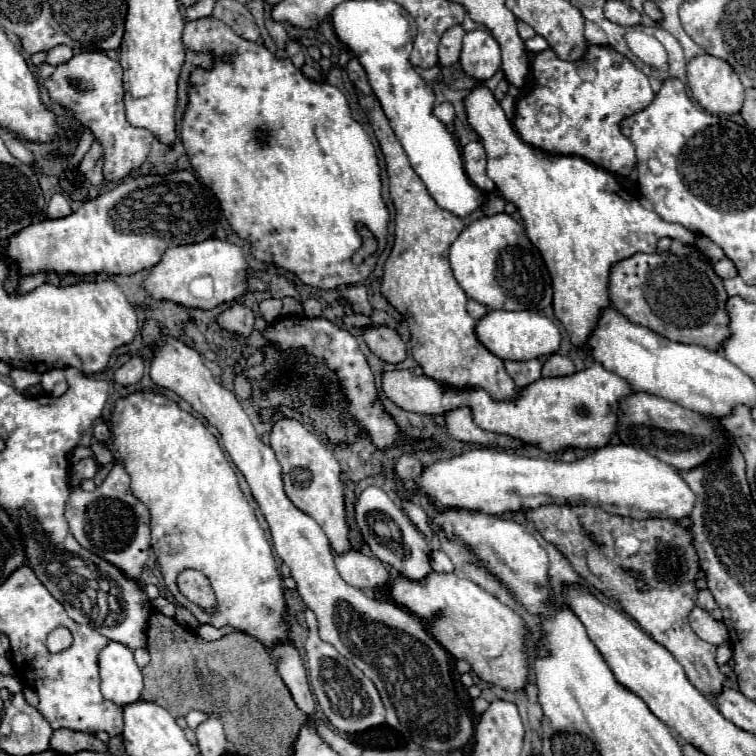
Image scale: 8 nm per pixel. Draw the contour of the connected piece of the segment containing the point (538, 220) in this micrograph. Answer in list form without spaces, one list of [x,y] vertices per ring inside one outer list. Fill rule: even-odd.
[[[477,84],[471,88],[469,96],[465,98],[465,112],[467,122],[473,132],[483,142],[483,148],[489,156],[487,160],[487,176],[495,182],[499,194],[513,202],[525,222],[527,238],[533,246],[541,252],[553,282],[553,310],[561,324],[571,334],[571,342],[577,346],[585,346],[599,314],[603,308],[609,306],[607,298],[607,278],[611,266],[623,258],[629,258],[635,252],[655,252],[657,240],[663,236],[671,236],[685,244],[695,244],[695,234],[683,228],[681,224],[669,224],[661,220],[655,212],[645,210],[637,198],[629,196],[623,186],[617,182],[615,174],[587,162],[579,156],[555,156],[539,150],[531,144],[525,144],[511,122],[507,120],[499,100],[485,84]]]

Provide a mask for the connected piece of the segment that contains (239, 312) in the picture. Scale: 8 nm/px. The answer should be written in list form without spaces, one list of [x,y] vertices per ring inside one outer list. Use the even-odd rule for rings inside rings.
[[[233,304],[217,316],[217,324],[219,328],[227,330],[229,334],[235,334],[237,338],[247,338],[253,332],[255,324],[253,310],[243,304]]]

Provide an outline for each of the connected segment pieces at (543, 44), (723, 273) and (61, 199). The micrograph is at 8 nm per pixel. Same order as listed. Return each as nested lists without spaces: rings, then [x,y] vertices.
[[[533,36],[533,38],[529,38],[529,40],[525,42],[525,46],[527,46],[529,52],[535,52],[535,54],[549,48],[549,44],[547,44],[547,40],[545,40],[543,36]]]
[[[723,258],[719,262],[711,262],[711,266],[713,266],[715,274],[719,274],[721,278],[733,278],[733,276],[737,276],[737,268],[735,268],[735,264],[729,258]]]
[[[53,194],[47,204],[47,218],[63,218],[69,214],[71,214],[71,208],[69,208],[67,198],[61,194]]]

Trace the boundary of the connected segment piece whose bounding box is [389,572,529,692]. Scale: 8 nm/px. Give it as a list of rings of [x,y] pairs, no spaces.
[[[431,572],[423,582],[411,582],[401,574],[391,582],[391,598],[421,618],[429,634],[455,658],[471,664],[471,670],[485,682],[503,690],[521,690],[527,684],[529,664],[523,648],[525,624],[523,620],[495,596],[481,590],[471,580],[457,578],[457,574]]]

